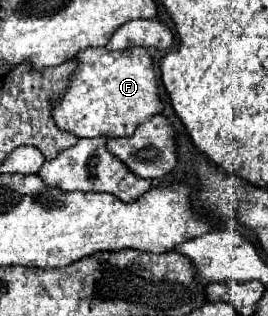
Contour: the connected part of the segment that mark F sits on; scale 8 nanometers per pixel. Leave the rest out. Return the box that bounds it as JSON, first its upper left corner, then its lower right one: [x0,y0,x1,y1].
[53,48,163,138]

